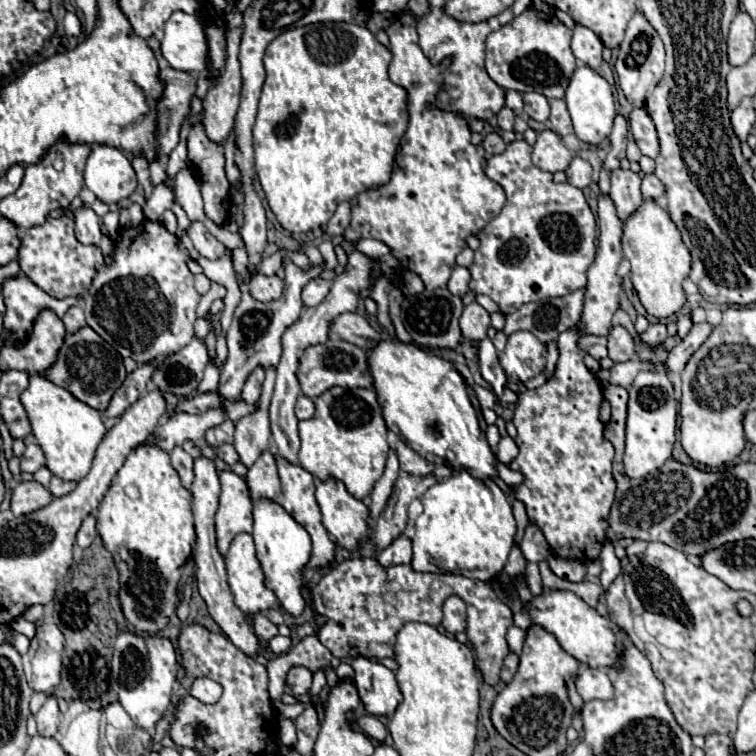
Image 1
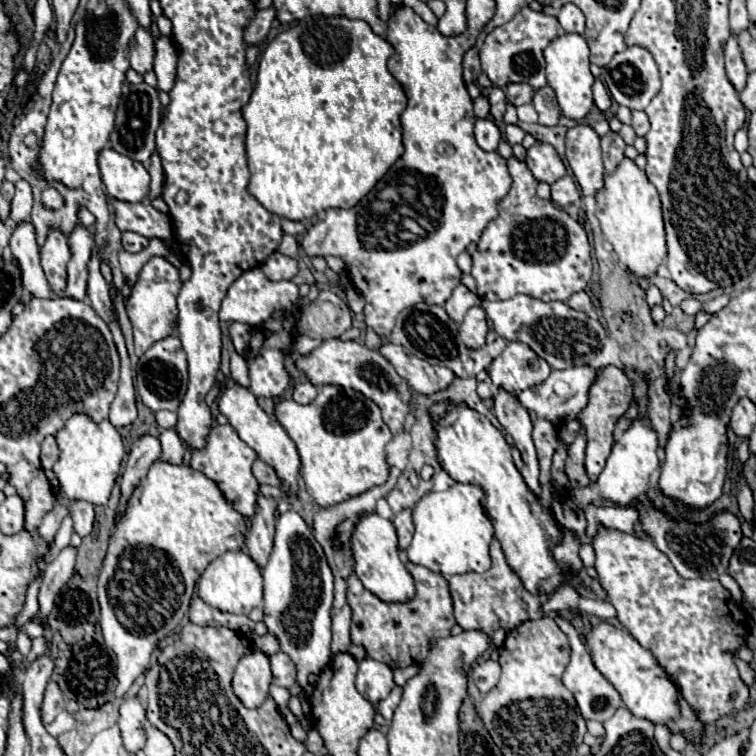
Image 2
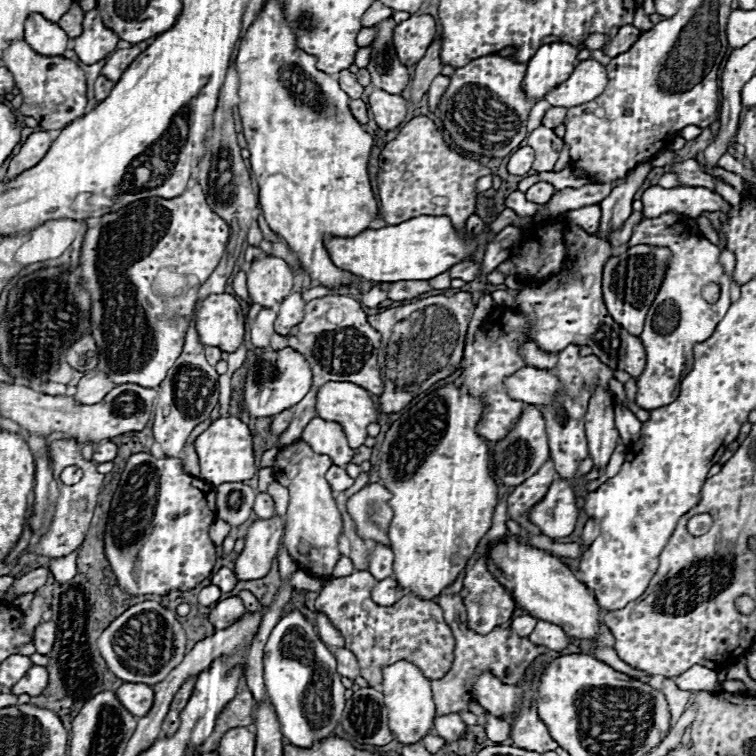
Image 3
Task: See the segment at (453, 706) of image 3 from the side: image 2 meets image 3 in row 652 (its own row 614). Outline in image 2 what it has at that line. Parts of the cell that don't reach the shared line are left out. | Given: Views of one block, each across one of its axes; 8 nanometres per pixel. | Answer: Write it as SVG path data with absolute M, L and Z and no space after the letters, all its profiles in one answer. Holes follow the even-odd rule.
M496 538L490 544L490 558L492 558L490 570L486 570L482 574L468 572L468 574L460 574L460 576L452 576L448 580L458 626L462 630L484 630L488 636L492 636L494 630L498 630L498 628L514 630L520 622L542 618L542 612L540 612L542 598L532 596L530 592L524 590L520 578L506 564L500 542Z

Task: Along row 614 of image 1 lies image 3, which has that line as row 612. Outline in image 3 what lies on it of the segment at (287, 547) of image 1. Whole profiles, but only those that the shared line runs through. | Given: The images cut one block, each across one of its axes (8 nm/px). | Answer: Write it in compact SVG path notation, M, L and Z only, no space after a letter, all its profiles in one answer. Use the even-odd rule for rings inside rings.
M286 614L272 630L266 648L264 648L264 684L270 704L276 710L282 736L298 748L310 748L314 742L324 740L334 734L334 728L340 722L340 714L344 710L344 686L340 682L340 674L336 672L336 658L328 650L328 646L318 638L314 626L300 614Z

